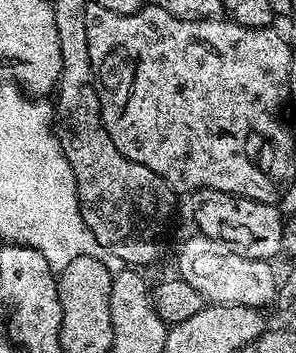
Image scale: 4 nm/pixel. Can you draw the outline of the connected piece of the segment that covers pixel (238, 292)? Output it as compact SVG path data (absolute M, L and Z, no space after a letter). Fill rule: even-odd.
M193 235L178 249L177 276L182 278L184 283L189 283L195 291L211 305L243 305L249 309L265 310L266 305L273 306L278 296L280 284L279 274L274 274L273 264L270 261L261 261L246 257L243 253L227 247L221 241L214 241L211 237Z

